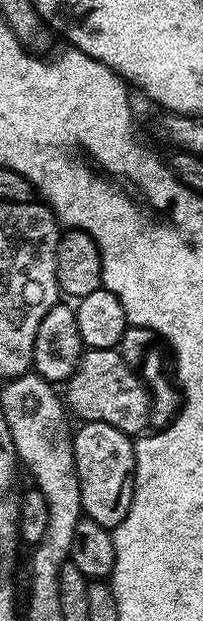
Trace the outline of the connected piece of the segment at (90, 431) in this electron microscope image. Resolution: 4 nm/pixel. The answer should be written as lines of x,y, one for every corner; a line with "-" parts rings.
82,422
79,427
73,435
73,456
81,486
81,510
99,525
118,527
131,509
134,440
105,423

